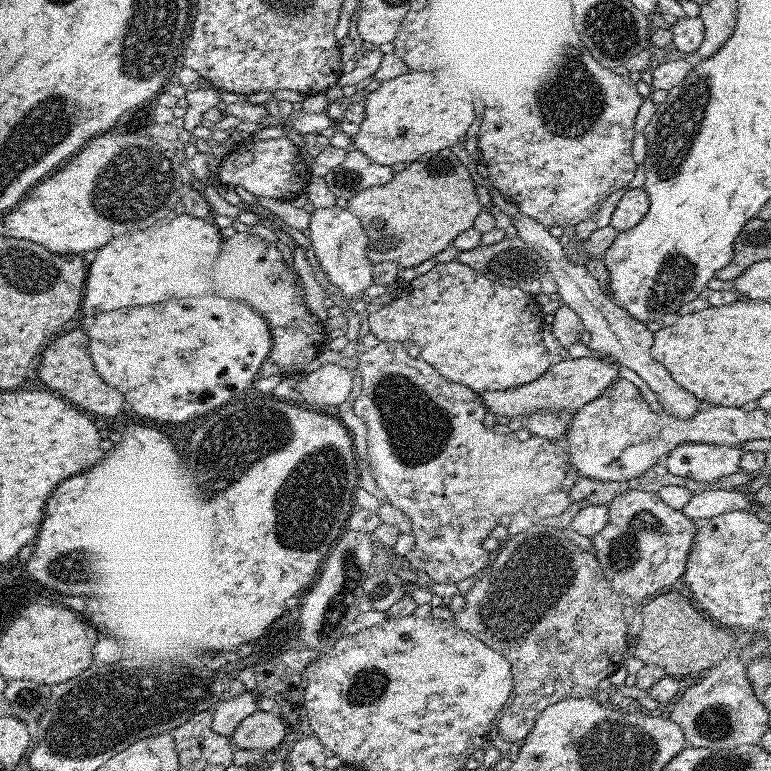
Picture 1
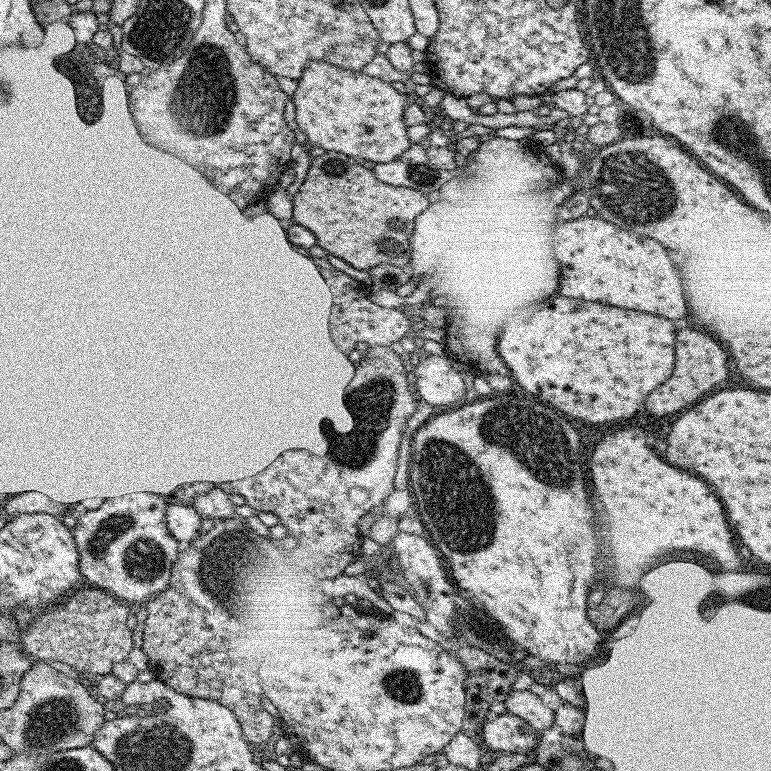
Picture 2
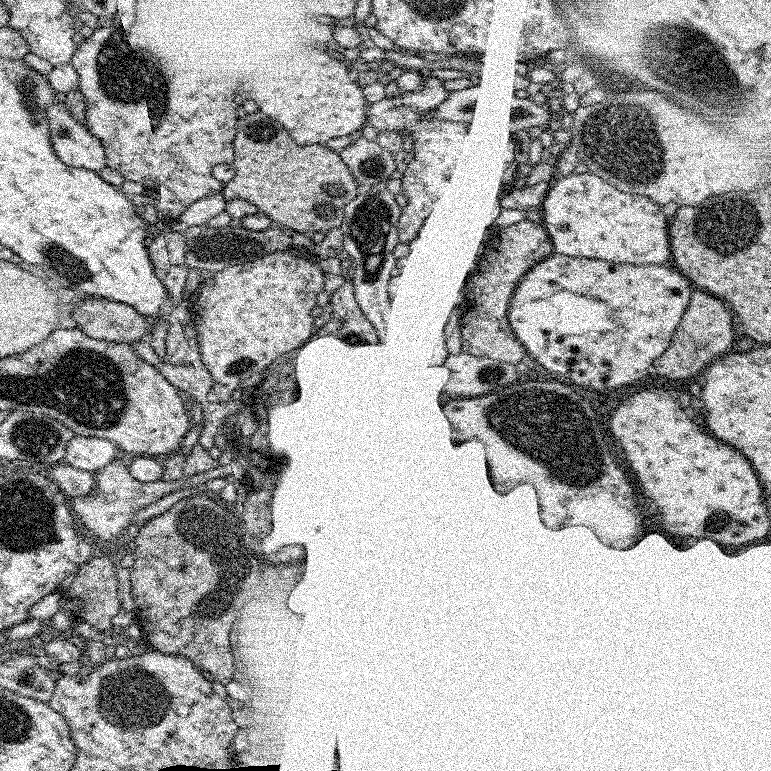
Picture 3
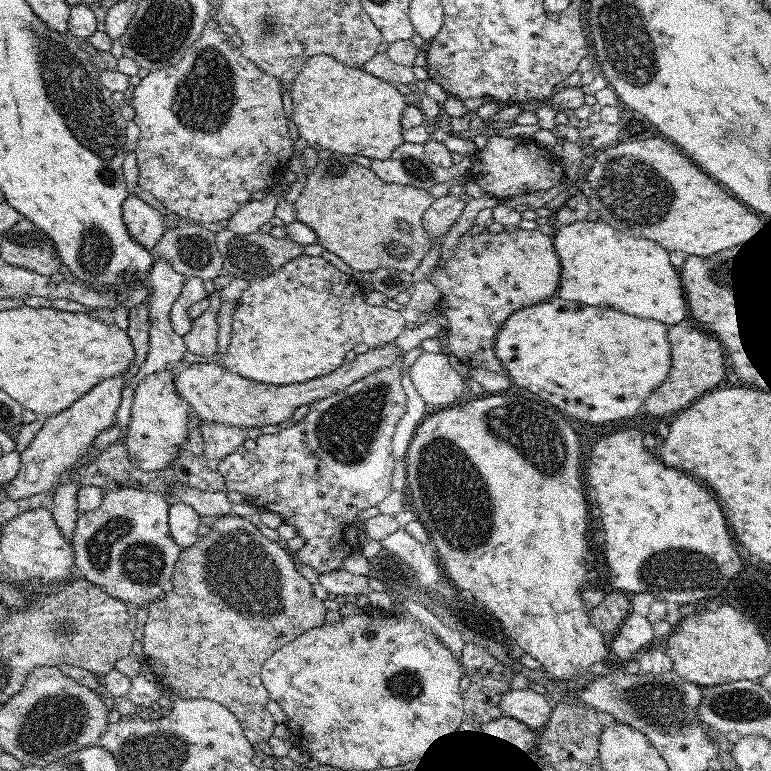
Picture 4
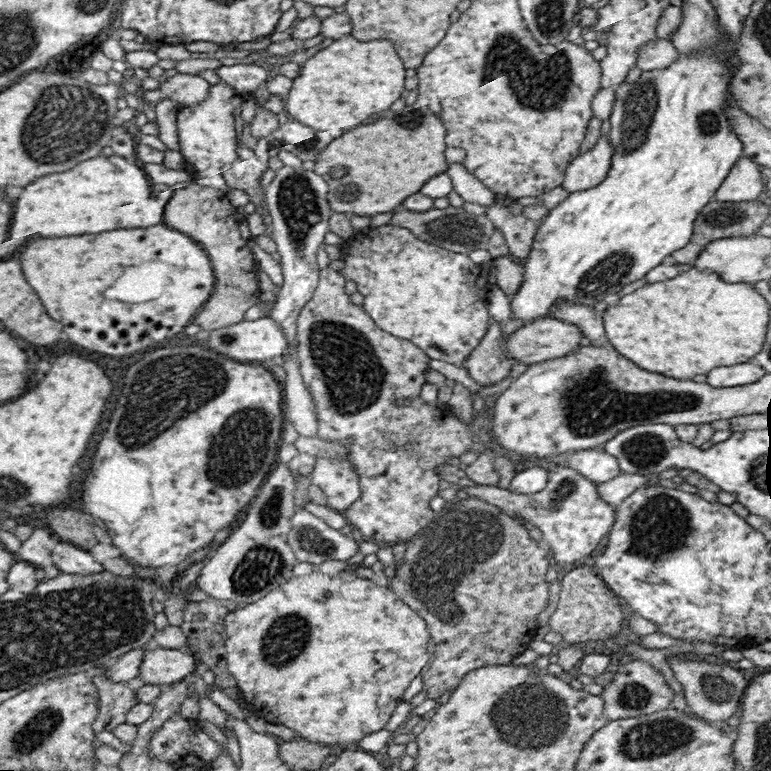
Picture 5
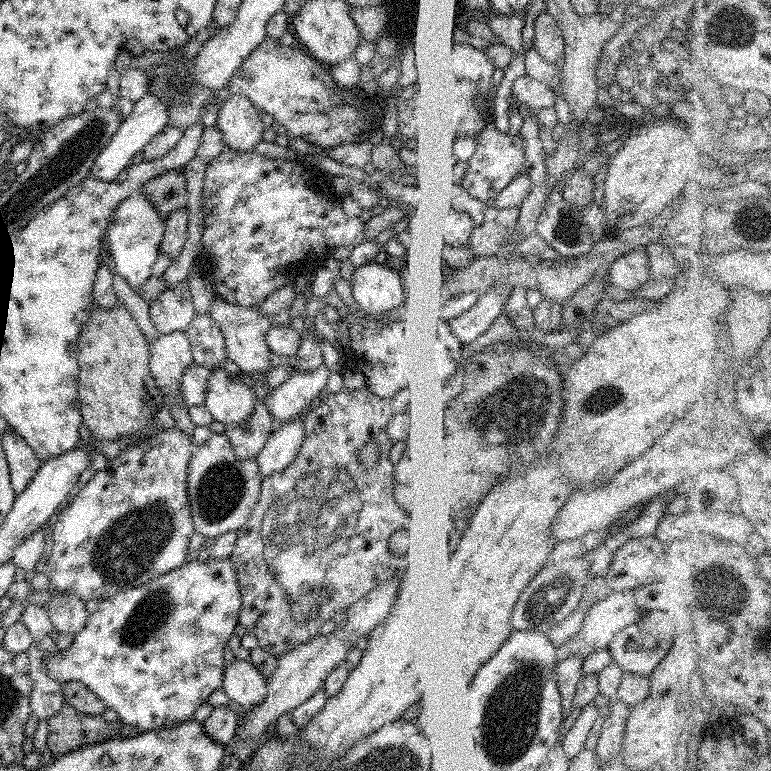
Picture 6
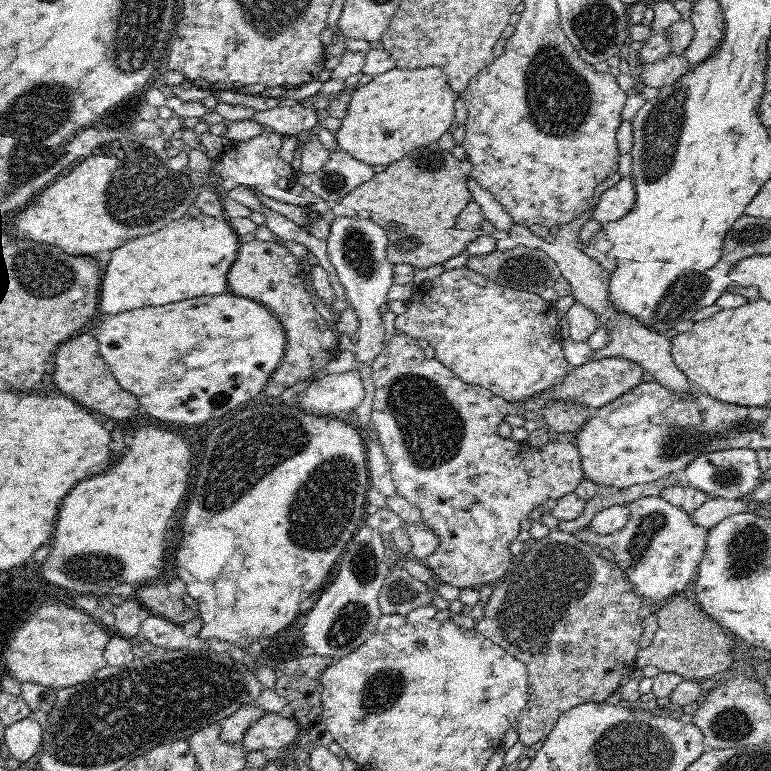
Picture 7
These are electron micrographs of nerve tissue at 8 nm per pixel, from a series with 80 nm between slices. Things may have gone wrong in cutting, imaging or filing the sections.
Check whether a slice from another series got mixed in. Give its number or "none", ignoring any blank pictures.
6

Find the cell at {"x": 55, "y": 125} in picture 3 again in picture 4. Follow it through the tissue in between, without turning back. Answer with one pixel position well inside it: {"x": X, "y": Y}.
{"x": 144, "y": 224}

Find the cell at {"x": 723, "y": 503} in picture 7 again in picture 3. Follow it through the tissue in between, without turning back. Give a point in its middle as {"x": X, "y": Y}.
{"x": 75, "y": 483}

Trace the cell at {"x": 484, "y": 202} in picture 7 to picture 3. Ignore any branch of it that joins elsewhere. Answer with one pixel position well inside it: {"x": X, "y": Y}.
{"x": 202, "y": 210}

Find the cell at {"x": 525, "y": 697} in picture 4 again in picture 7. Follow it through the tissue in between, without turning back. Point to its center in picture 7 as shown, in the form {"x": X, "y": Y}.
{"x": 233, "y": 727}

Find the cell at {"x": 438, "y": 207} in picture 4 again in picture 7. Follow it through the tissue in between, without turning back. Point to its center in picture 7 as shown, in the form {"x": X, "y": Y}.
{"x": 357, "y": 248}

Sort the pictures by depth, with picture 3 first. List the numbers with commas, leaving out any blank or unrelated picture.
3, 5, 7, 1, 2, 4

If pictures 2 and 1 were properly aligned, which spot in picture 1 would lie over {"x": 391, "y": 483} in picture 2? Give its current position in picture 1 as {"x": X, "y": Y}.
{"x": 379, "y": 483}

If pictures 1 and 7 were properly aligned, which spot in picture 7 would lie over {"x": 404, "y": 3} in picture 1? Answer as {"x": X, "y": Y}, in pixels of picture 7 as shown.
{"x": 388, "y": 0}

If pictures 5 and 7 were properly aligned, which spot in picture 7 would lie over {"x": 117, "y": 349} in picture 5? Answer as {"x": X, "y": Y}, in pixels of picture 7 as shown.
{"x": 193, "y": 417}

